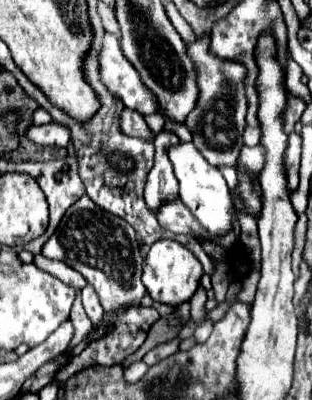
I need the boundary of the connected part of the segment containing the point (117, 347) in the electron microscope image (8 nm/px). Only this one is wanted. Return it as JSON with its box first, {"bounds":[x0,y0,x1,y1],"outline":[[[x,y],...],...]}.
{"bounds":[55,306,159,384],"outline":[[[131,306],[125,312],[113,312],[113,314],[105,314],[103,322],[113,324],[113,332],[109,332],[109,336],[105,336],[105,340],[95,340],[93,344],[89,344],[79,356],[73,356],[71,362],[67,366],[63,366],[57,374],[55,380],[65,384],[65,380],[69,380],[73,374],[81,372],[83,366],[91,366],[91,364],[101,364],[101,366],[113,366],[119,364],[125,356],[133,354],[147,338],[147,332],[151,328],[153,322],[159,320],[159,312],[155,308],[145,308],[145,306]]]}

